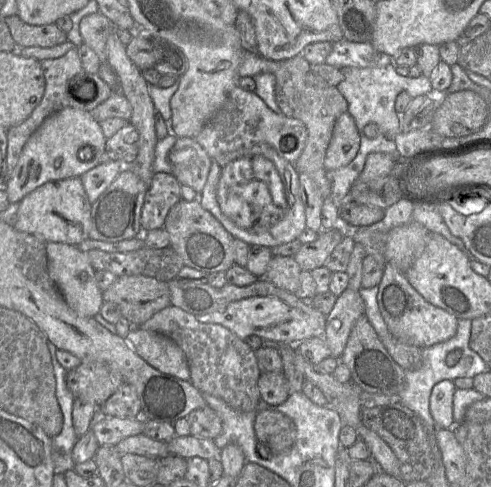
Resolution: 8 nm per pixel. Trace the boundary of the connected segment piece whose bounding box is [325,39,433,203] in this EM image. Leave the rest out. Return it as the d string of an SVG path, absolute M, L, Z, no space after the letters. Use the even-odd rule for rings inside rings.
M342 39L332 44L332 51L326 58L325 64L340 69L344 79L336 88L347 101L347 111L353 117L360 135L360 146L355 158L346 166L326 171L326 177L331 189L334 203L344 202L353 183L362 172L368 154L382 152L398 157L394 139L401 132L401 115L395 111L395 100L401 91L406 91L412 98L426 95L432 91L429 77L421 75L408 78L399 75L395 70L393 57L377 51L370 42L358 43ZM368 123L375 123L380 131L376 138L368 138L363 129Z

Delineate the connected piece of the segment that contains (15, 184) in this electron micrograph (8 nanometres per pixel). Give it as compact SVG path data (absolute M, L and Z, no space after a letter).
M66 107L47 117L26 141L17 165L13 169L5 189L10 203L19 203L27 194L49 181L57 181L72 177L81 177L90 169L106 159L105 148L107 138L100 124L88 111Z

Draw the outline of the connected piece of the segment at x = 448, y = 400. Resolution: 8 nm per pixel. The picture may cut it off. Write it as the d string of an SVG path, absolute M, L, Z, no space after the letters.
M443 380L438 382L431 391L430 412L441 429L452 429L455 426L453 418L453 396L456 387L453 381Z

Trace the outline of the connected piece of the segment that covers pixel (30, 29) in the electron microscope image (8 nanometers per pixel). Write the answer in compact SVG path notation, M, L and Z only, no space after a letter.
M17 13L3 20L8 25L17 48L53 47L67 40L67 33L56 23L30 25L25 23Z

